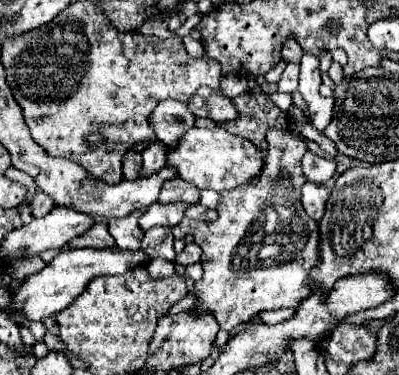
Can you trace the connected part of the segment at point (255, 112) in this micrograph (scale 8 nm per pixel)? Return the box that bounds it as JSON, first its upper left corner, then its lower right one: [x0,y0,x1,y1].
[221,90,289,152]

